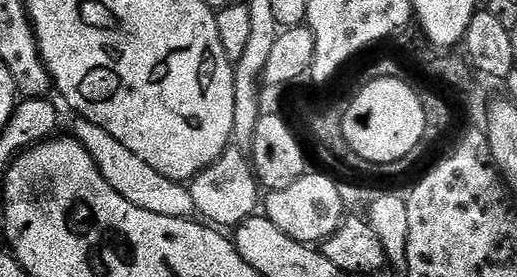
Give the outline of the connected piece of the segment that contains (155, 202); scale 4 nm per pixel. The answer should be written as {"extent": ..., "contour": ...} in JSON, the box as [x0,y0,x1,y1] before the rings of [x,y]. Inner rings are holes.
{"extent":[73,118,195,222],"contour":[[[81,118],[75,121],[73,139],[79,140],[84,150],[92,154],[100,174],[104,174],[108,186],[112,186],[116,194],[128,198],[128,202],[132,202],[132,206],[140,206],[140,210],[149,210],[152,214],[164,214],[164,218],[171,222],[176,218],[190,218],[195,215],[192,194],[183,181],[164,178],[160,170],[152,170],[152,166],[136,158],[136,154],[132,154],[132,150],[128,150],[124,142],[116,142],[116,138],[108,134],[108,130]]]}

